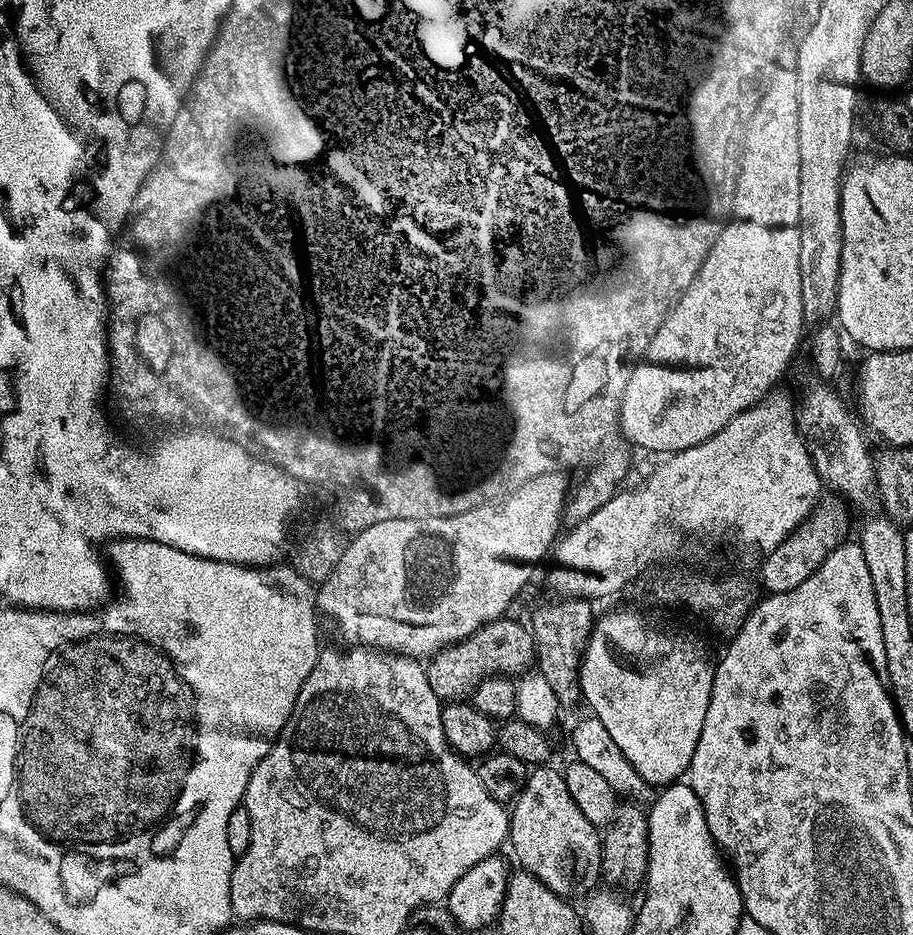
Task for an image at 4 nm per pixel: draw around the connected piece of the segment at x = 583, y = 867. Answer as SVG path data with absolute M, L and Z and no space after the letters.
M536 766L531 769L524 783L524 789L516 797L510 808L508 821L508 840L512 852L523 871L537 876L556 896L572 898L575 892L587 893L592 883L602 876L602 836L591 824L586 822L582 810L574 806L574 798L570 798L570 790L564 781L563 771L553 766Z

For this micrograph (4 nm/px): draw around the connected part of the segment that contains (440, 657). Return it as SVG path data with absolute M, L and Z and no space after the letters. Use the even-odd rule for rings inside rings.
M501 618L484 624L466 639L451 644L427 661L430 690L441 702L460 702L471 697L479 684L490 676L516 678L533 667L536 658L536 643L532 629L527 623Z

